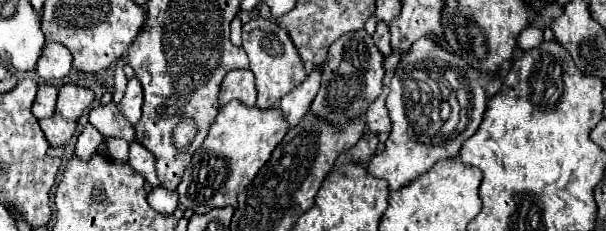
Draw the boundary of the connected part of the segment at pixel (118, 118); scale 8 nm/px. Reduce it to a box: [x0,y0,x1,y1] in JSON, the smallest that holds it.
[90,102,136,144]

